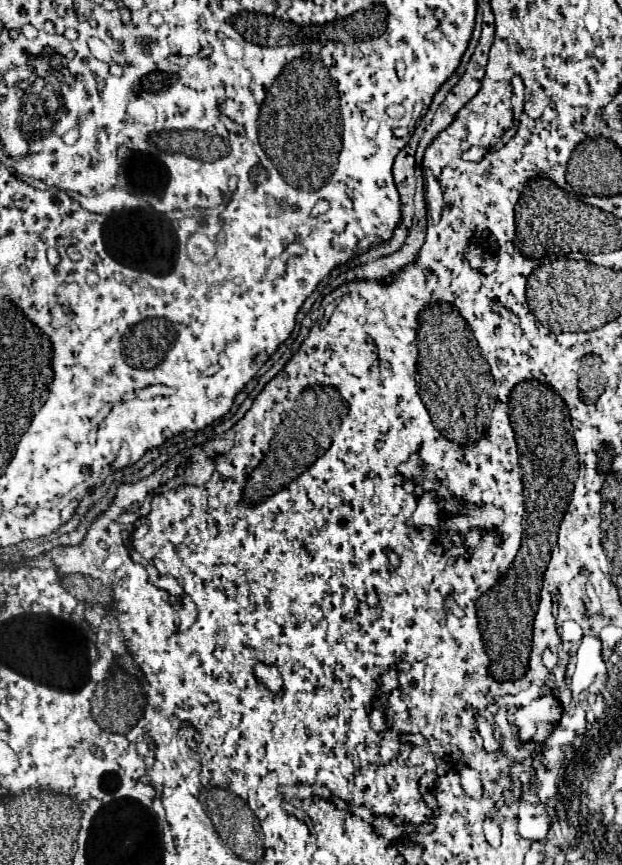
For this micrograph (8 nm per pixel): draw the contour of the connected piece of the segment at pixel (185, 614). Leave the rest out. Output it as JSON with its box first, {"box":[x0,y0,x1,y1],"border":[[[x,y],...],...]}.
{"box":[178,593,197,630],"border":[[[183,593],[181,597],[182,612],[180,613],[180,624],[178,628],[180,628],[180,630],[187,630],[196,620],[197,608],[189,596]]]}

